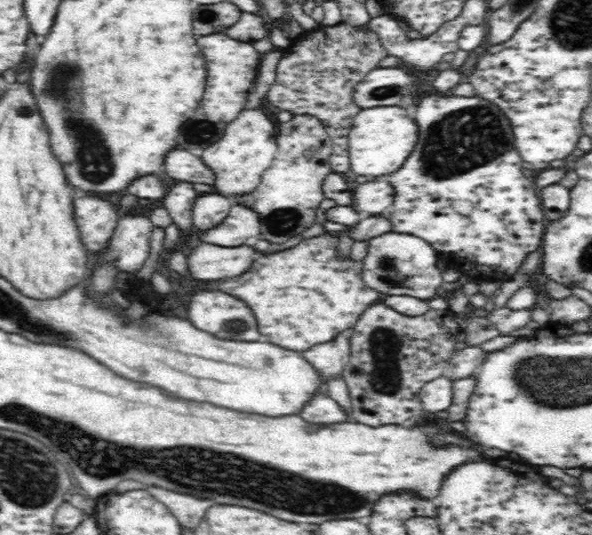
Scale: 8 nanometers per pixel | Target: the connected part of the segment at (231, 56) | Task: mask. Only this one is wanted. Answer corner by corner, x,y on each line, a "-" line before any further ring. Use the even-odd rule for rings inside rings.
205,35
199,39
199,45
207,57
209,79
207,83
217,89
233,89
245,93
259,69
259,53
253,43
243,43
231,39
229,35
-
245,77
245,85
241,79

